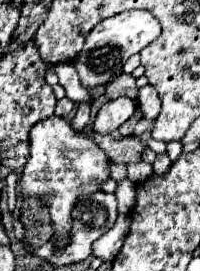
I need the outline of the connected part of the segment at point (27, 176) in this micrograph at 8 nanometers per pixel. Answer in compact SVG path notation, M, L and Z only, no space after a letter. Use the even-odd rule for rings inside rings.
M51 115L31 129L31 157L21 173L21 197L51 199L49 213L55 227L55 235L51 237L51 241L55 241L57 247L63 247L69 241L71 209L77 203L77 197L83 193L99 191L105 179L109 179L107 155L97 149L89 135L75 133L63 117Z

